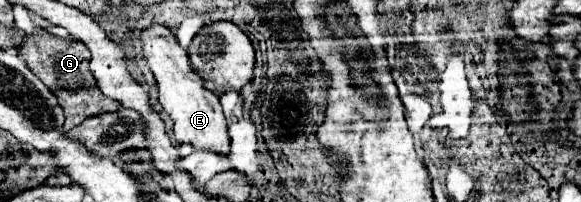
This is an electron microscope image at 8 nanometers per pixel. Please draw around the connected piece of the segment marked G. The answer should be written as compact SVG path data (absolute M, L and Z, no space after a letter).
M28 35L24 43L20 45L22 59L28 63L28 67L46 83L46 87L58 97L58 103L64 109L66 123L64 131L70 131L72 127L80 125L86 117L100 115L104 111L118 111L122 105L120 101L114 101L106 97L90 71L90 51L84 43L74 39L62 39L62 37L50 37L50 35Z

